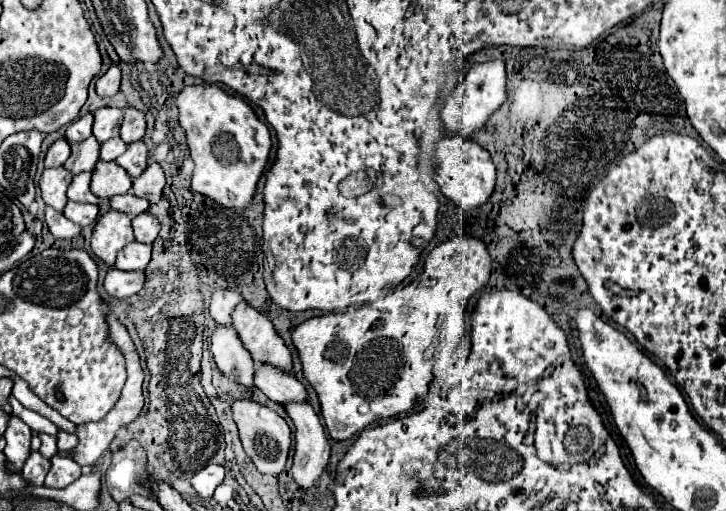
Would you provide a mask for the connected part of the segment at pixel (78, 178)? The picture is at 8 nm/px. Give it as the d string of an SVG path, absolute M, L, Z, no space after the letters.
M82 172L72 178L72 184L68 186L68 198L72 202L88 202L88 204L100 202L100 198L94 196L90 190L90 178L92 178L92 172Z

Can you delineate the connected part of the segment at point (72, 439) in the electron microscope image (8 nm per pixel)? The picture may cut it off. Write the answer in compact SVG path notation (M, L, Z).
M58 430L56 440L58 440L58 450L62 450L62 452L64 452L64 450L72 450L72 448L76 446L76 442L78 442L76 434L64 432L64 430Z

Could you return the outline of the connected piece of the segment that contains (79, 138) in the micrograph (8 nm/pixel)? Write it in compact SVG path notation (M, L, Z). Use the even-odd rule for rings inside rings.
M86 114L82 118L78 118L74 124L70 124L66 128L66 140L70 144L80 144L84 142L88 136L92 136L92 114Z

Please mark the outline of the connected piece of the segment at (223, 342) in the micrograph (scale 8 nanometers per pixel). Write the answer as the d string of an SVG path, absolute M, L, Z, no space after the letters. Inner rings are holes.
M216 324L210 336L210 352L214 356L216 366L222 374L226 374L230 380L254 388L254 364L250 352L242 346L240 338L236 336L234 328Z

